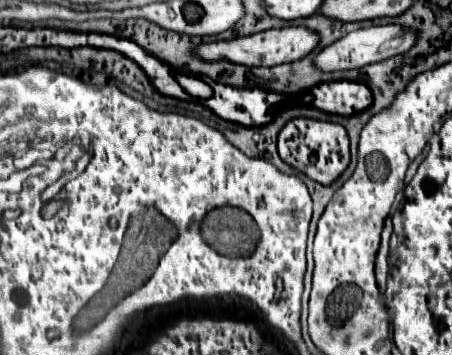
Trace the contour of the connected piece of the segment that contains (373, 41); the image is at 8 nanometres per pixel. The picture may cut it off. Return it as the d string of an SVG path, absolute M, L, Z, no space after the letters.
M382 25L382 27L366 27L366 29L358 29L348 33L346 37L338 39L336 43L324 47L316 57L314 57L314 67L326 73L332 71L344 71L344 69L360 69L396 55L404 55L416 41L416 33L412 33L406 27L400 25Z

